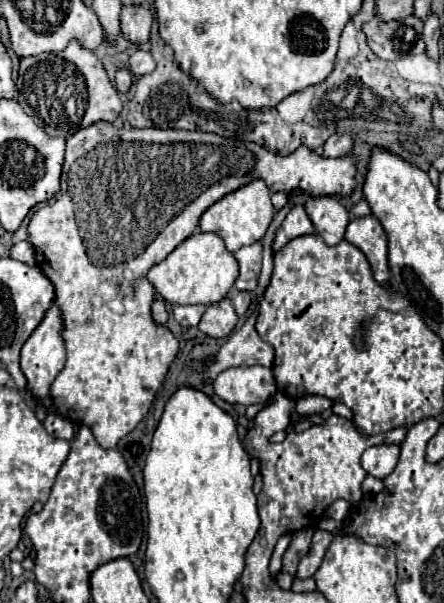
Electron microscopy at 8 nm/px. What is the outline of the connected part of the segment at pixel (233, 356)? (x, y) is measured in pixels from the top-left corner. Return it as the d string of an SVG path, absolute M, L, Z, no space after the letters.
M258 309L246 319L246 323L232 333L232 337L220 347L216 363L210 365L204 373L204 383L212 383L220 371L240 365L264 365L272 367L274 363L274 349L260 339L256 333L256 315Z

